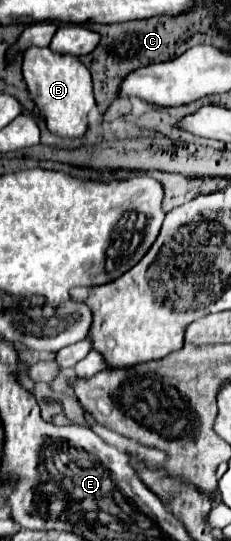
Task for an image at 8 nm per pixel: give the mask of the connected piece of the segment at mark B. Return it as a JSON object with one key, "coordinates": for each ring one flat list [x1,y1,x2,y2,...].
{"coordinates":[[28,48,24,54,22,72,48,130,58,138,82,138,90,126,88,112,96,106,88,68,70,54,54,54,50,48]]}

